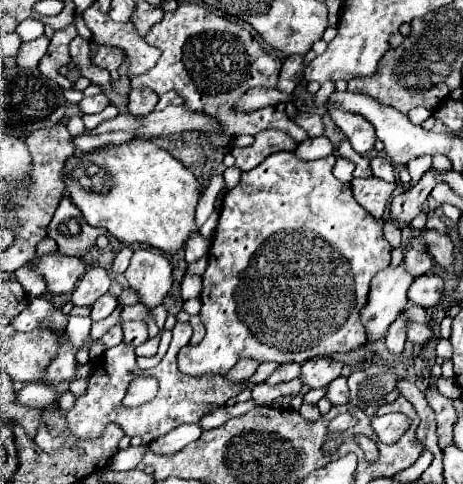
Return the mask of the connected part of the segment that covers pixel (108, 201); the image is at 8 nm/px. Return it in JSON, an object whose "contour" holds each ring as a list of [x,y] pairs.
{"contour":[[[135,138],[121,146],[85,154],[81,160],[71,158],[65,164],[65,186],[91,226],[103,226],[127,244],[141,242],[177,254],[199,230],[195,224],[195,208],[201,198],[197,178],[151,140]]]}

